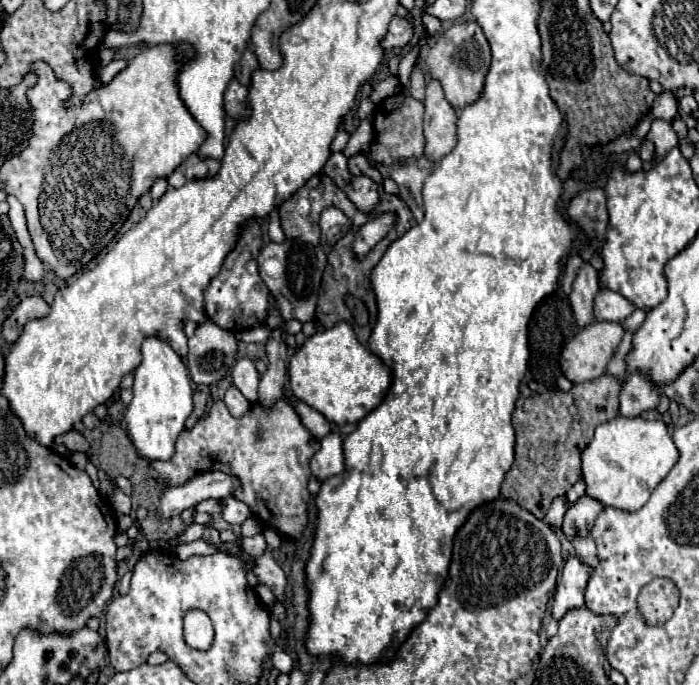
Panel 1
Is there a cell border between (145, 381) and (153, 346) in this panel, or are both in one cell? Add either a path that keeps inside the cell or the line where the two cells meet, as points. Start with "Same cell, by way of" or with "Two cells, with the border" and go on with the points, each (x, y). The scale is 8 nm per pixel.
Same cell, by way of (150, 365)

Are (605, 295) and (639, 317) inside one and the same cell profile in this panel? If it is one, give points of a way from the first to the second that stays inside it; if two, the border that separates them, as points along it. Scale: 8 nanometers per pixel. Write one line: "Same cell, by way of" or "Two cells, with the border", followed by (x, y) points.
Two cells, with the border (622, 322), (625, 319), (627, 319), (629, 315), (632, 315), (635, 312), (636, 308)

